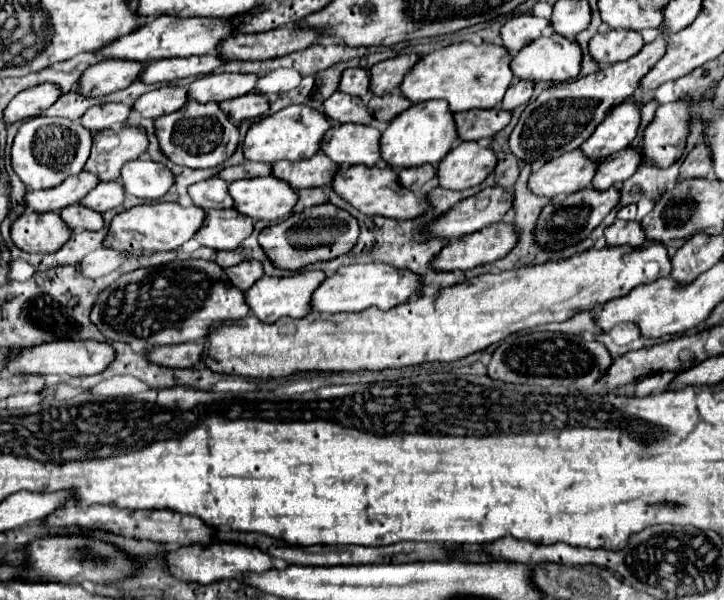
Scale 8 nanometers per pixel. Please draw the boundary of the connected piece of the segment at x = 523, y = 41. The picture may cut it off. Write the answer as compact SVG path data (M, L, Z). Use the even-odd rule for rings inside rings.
M532 14L512 16L512 18L500 28L502 46L504 46L510 54L516 54L516 52L522 50L524 46L528 46L532 40L540 38L542 32L544 32L548 26L550 26L548 20L536 18L536 16L532 16Z

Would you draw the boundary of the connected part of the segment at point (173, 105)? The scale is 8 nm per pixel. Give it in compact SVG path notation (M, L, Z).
M164 86L152 92L142 94L138 100L134 100L132 108L140 112L142 118L158 118L170 112L176 112L178 108L182 108L188 100L186 90L176 88L176 86Z

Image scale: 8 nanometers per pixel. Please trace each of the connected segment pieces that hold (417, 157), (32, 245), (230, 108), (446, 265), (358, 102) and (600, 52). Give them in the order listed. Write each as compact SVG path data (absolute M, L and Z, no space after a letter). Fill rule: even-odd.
M430 100L412 104L408 110L398 114L388 128L382 132L380 138L380 156L382 160L398 170L398 168L414 168L422 164L438 164L452 148L452 142L456 140L456 124L448 110L446 100Z
M26 210L10 228L14 244L28 254L52 254L70 238L70 230L56 212Z
M244 94L240 98L230 98L220 102L222 112L226 112L226 116L230 116L230 120L234 120L236 124L242 120L252 120L258 116L264 116L268 112L268 98L264 94Z
M498 222L486 226L462 240L454 240L446 244L432 260L432 268L436 272L456 272L456 270L472 270L476 266L496 262L506 256L514 244L518 242L518 230L514 224Z
M334 92L330 98L322 102L326 118L330 118L336 124L352 122L352 124L370 124L372 112L362 102L362 98L354 98L344 92Z
M608 30L606 34L596 34L588 42L588 52L596 64L616 64L632 58L644 48L644 40L632 30Z

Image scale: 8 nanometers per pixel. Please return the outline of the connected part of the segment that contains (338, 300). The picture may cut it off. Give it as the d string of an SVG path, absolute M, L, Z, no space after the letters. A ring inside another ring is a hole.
M352 264L352 266L340 266L332 276L326 276L326 280L314 290L314 296L310 300L310 310L314 312L362 312L370 306L390 310L402 302L408 302L410 298L418 296L420 282L414 272L406 272L400 268L394 268L390 264Z

